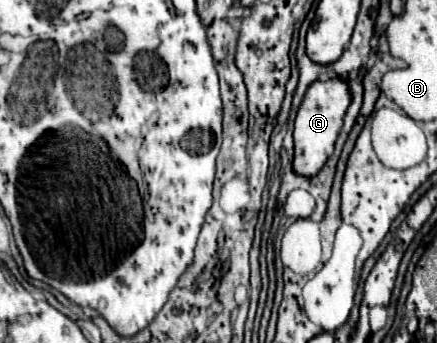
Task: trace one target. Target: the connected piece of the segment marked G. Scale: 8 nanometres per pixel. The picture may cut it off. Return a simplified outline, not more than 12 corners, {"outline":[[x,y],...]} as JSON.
{"outline":[[343,80],[313,82],[295,118],[293,172],[313,178],[351,104]]}

